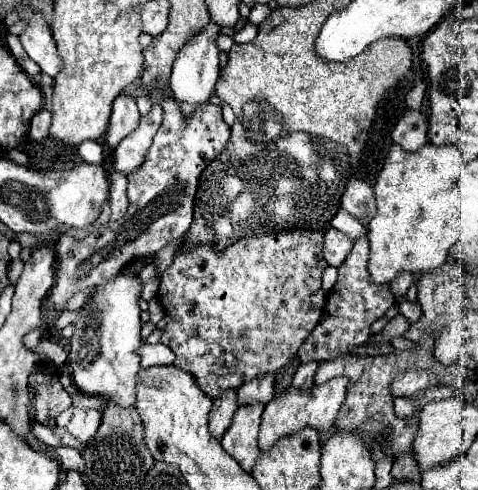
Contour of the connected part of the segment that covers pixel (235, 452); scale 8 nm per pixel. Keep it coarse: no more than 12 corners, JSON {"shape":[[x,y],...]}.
{"shape":[[262,405],[238,409],[220,439],[246,473],[260,459]]}

